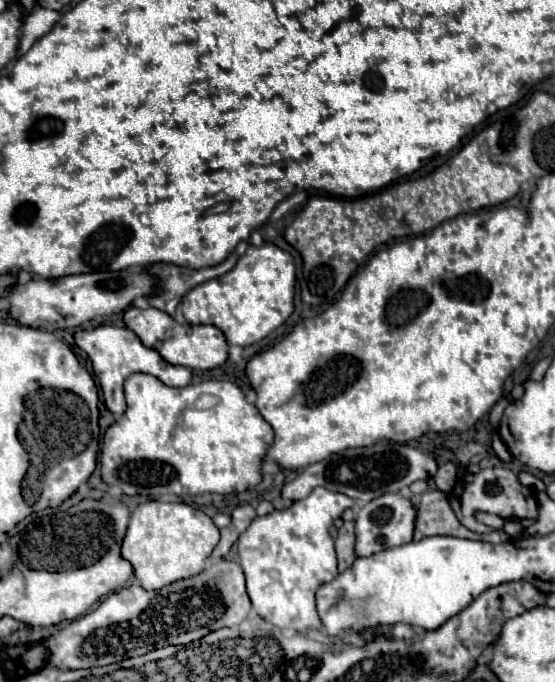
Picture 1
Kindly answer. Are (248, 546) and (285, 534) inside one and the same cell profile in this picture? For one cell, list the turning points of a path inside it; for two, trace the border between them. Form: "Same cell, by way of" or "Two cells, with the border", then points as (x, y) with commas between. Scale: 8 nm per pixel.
Same cell, by way of (263, 530)

